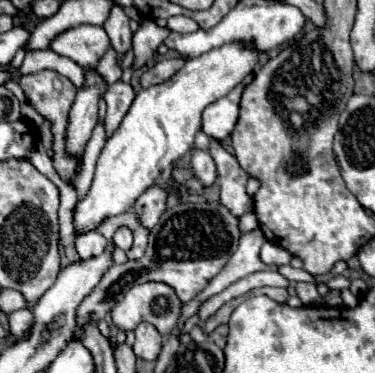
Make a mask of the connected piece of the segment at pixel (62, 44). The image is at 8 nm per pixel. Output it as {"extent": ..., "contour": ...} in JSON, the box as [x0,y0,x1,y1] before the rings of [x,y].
{"extent":[49,24,111,66],"contour":[[[81,24],[75,28],[69,28],[61,34],[57,34],[51,42],[49,48],[61,56],[71,58],[79,66],[97,66],[101,56],[107,52],[111,46],[109,36],[101,26],[89,26]]]}

